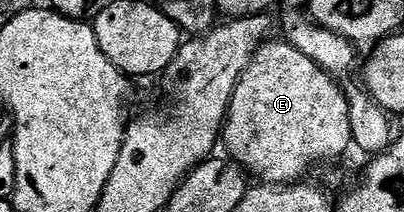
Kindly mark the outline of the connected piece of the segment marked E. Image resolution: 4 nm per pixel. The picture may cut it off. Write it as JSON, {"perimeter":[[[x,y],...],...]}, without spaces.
{"perimeter":[[[284,40],[268,41],[259,47],[245,68],[231,97],[227,121],[223,124],[222,145],[252,179],[272,186],[290,186],[303,178],[318,162],[331,162],[352,147],[352,122],[349,120],[347,95],[340,83],[304,53]]]}

